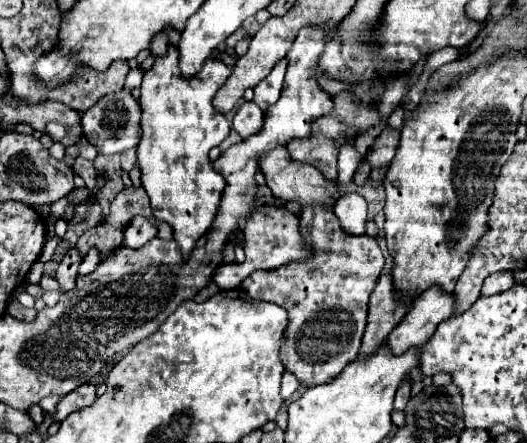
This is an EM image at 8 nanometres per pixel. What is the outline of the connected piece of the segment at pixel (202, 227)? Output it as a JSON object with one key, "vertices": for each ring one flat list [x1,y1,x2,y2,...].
{"vertices":[[168,44,168,52,164,56,156,56,150,70,146,70,142,80,142,92,140,92,140,104,142,104,142,140,138,144,138,164,142,168,142,186,150,196,152,202,152,214,158,220,168,222,174,228,174,240,178,242,182,256,188,258,188,254,194,248,194,242,208,232,212,226,212,218,216,216,216,208,222,196,222,190,226,186,224,178,214,172,208,152,210,148,218,146,230,132,230,122,224,114,216,112,212,100,218,88,226,82,230,76,230,68,222,60,208,58,202,64,202,70,198,76,184,78,178,68,178,50,176,46]]}

